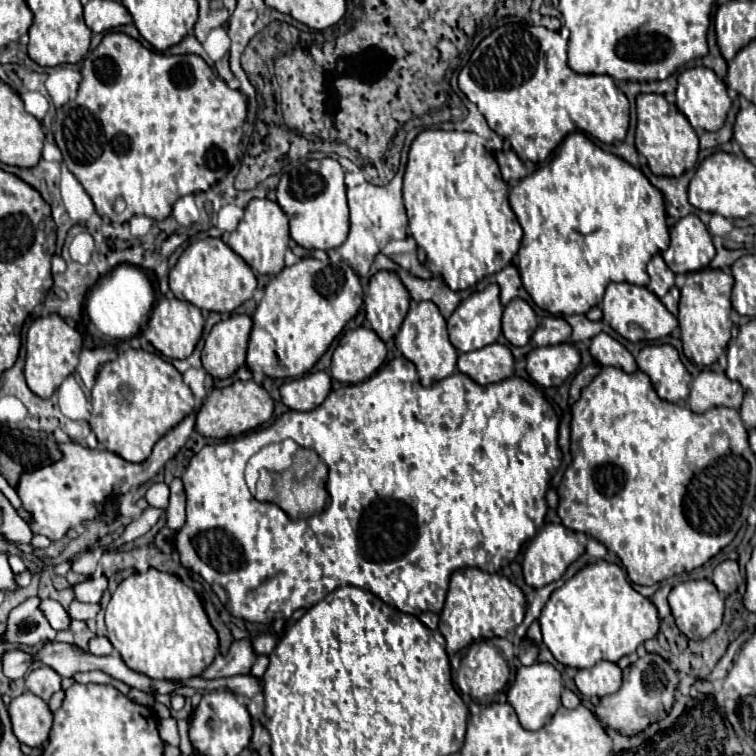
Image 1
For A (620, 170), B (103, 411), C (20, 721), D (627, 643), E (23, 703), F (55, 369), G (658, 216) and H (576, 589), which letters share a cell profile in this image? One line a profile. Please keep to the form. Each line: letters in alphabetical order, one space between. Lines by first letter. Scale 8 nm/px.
A G
B
C E
D H
F

